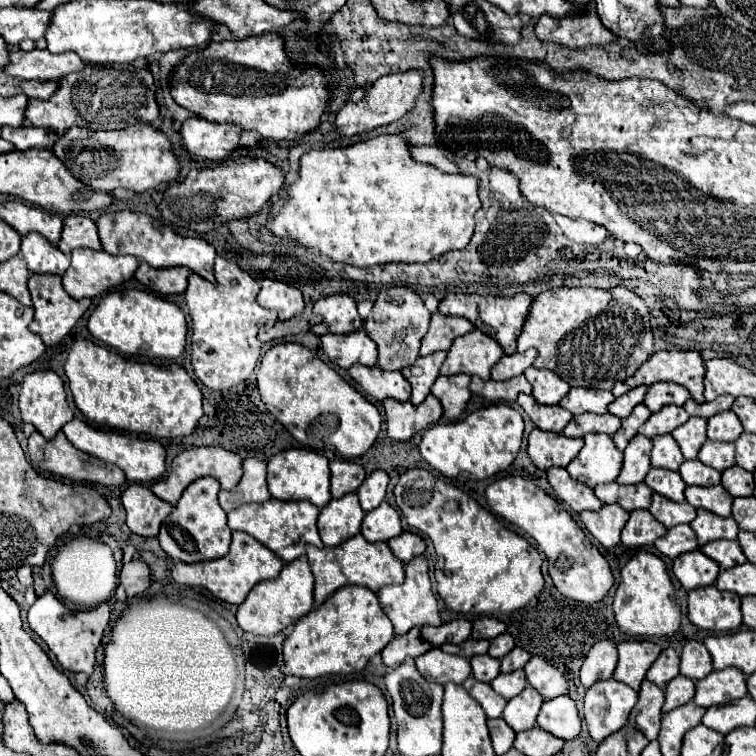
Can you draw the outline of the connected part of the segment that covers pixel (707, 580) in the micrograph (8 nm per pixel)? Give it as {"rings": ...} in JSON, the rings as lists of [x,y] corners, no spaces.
{"rings":[[[694,550],[674,560],[672,572],[686,590],[694,590],[694,588],[714,584],[720,572],[720,566],[714,560],[710,560],[708,556],[704,556],[700,550]]]}

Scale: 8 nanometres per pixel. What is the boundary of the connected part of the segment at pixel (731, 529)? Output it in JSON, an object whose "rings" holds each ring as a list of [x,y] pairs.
{"rings":[[[698,510],[698,516],[690,522],[690,526],[696,532],[700,546],[720,538],[736,540],[736,534],[738,534],[738,524],[734,518],[720,518],[706,510]]]}

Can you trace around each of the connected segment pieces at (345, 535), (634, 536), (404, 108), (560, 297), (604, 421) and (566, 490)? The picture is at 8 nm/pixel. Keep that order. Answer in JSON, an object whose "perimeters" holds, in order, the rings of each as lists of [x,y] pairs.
{"perimeters":[[[[356,494],[330,500],[318,516],[318,532],[324,546],[338,546],[360,532],[364,510]]],[[[634,510],[630,512],[630,520],[622,530],[622,544],[624,546],[652,546],[656,538],[660,538],[666,528],[648,512],[648,510]]],[[[410,70],[410,72],[400,72],[400,74],[388,74],[382,76],[366,90],[366,96],[360,102],[348,102],[336,116],[336,130],[342,136],[358,136],[362,132],[374,130],[378,126],[392,124],[400,120],[404,114],[414,110],[416,98],[422,94],[422,82],[424,74],[420,70]]],[[[554,288],[540,292],[530,306],[530,316],[522,326],[518,336],[518,352],[528,348],[538,350],[538,358],[534,360],[536,368],[546,368],[562,376],[570,386],[586,386],[586,388],[600,388],[612,390],[616,380],[630,378],[642,362],[654,352],[654,338],[650,326],[650,314],[644,300],[628,288]]],[[[582,414],[574,416],[568,426],[562,430],[564,436],[568,438],[580,438],[588,432],[604,432],[612,436],[620,428],[620,418],[614,414]]],[[[552,466],[546,470],[548,482],[554,488],[556,496],[564,500],[574,512],[584,512],[584,510],[600,510],[602,502],[596,498],[596,494],[582,482],[576,482],[570,478],[566,468]]]]}

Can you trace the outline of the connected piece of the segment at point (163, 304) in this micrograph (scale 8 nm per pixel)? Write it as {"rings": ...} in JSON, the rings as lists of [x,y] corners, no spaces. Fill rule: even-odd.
{"rings":[[[136,288],[108,292],[90,314],[88,330],[96,340],[116,348],[120,354],[138,360],[178,358],[184,352],[186,334],[188,334],[186,318],[176,304]]]}

